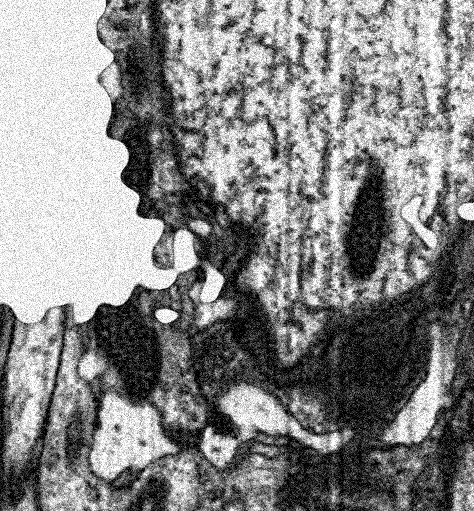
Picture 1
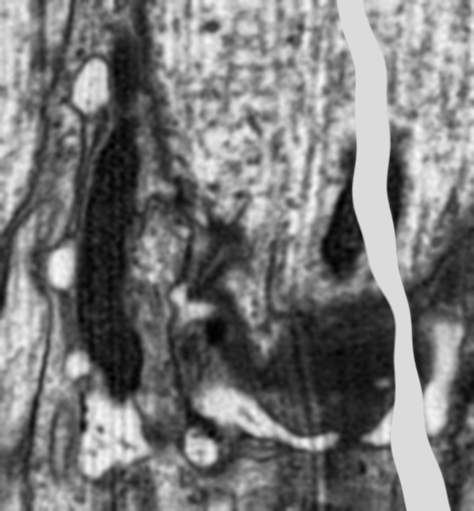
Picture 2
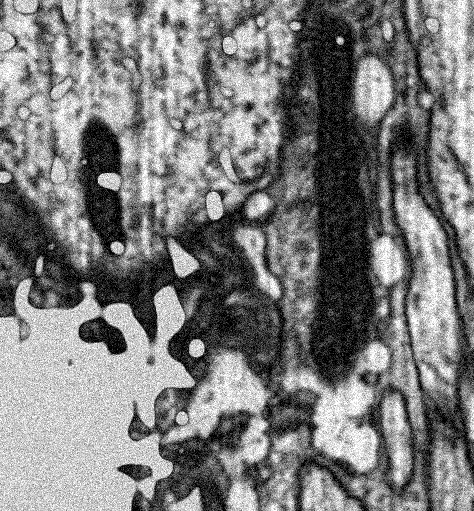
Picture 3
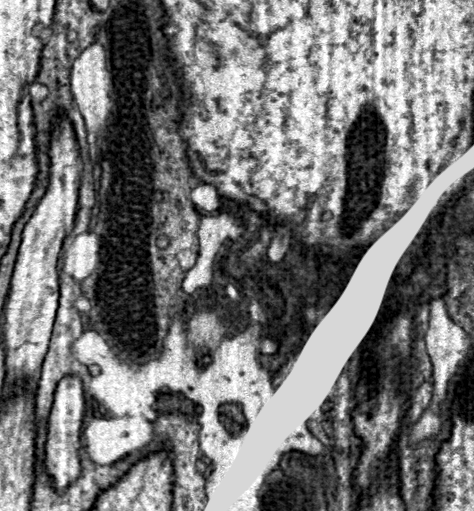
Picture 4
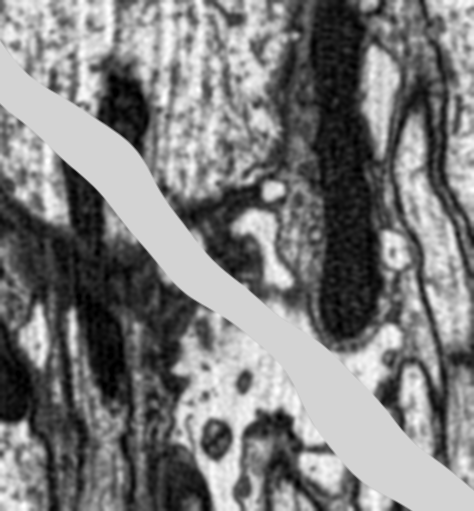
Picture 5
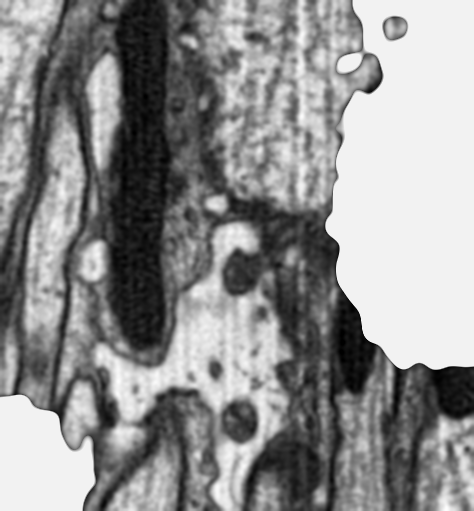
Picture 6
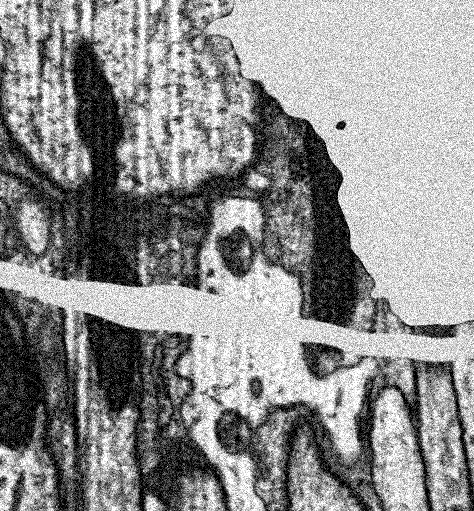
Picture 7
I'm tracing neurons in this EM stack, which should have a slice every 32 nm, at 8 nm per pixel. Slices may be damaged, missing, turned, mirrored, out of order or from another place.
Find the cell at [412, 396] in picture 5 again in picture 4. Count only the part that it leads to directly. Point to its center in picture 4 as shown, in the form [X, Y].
[65, 423]

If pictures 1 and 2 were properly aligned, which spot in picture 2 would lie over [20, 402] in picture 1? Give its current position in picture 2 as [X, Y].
[6, 405]

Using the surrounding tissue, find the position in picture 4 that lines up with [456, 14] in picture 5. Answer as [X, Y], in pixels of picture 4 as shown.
[18, 18]

